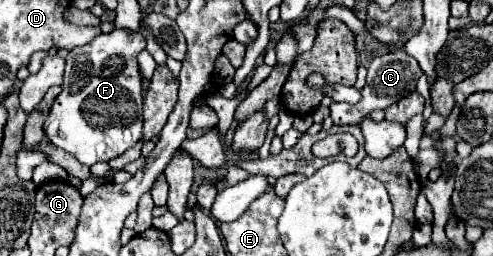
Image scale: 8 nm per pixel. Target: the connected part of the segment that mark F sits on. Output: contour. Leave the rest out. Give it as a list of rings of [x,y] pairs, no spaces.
[[[113,29],[69,51],[63,91],[47,115],[47,133],[59,135],[59,147],[81,163],[93,165],[119,157],[143,137],[143,89],[137,65],[141,49],[145,49],[145,37],[141,33],[131,35]]]

